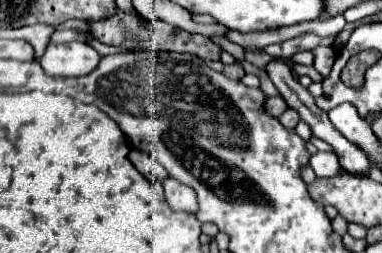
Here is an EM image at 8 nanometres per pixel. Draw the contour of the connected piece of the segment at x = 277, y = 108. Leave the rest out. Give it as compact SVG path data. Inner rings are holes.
M281 96L267 98L267 102L265 102L265 110L267 110L271 116L277 116L277 118L279 118L287 108L289 108L289 106L287 106L287 102L285 102Z

